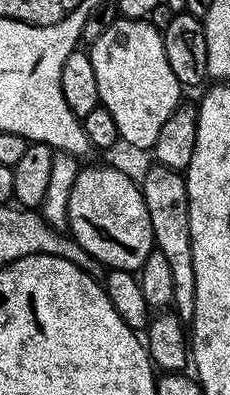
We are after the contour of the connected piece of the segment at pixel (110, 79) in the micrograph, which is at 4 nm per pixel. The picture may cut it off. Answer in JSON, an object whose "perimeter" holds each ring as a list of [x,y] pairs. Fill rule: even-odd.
{"perimeter":[[[116,18],[105,30],[105,34],[101,34],[101,38],[90,41],[89,55],[93,62],[93,74],[97,74],[100,105],[109,110],[109,114],[113,114],[113,119],[117,121],[120,141],[124,145],[127,143],[131,148],[153,149],[162,126],[181,104],[179,100],[181,85],[169,67],[169,58],[165,58],[162,31],[156,29],[147,18],[141,20]]]}

